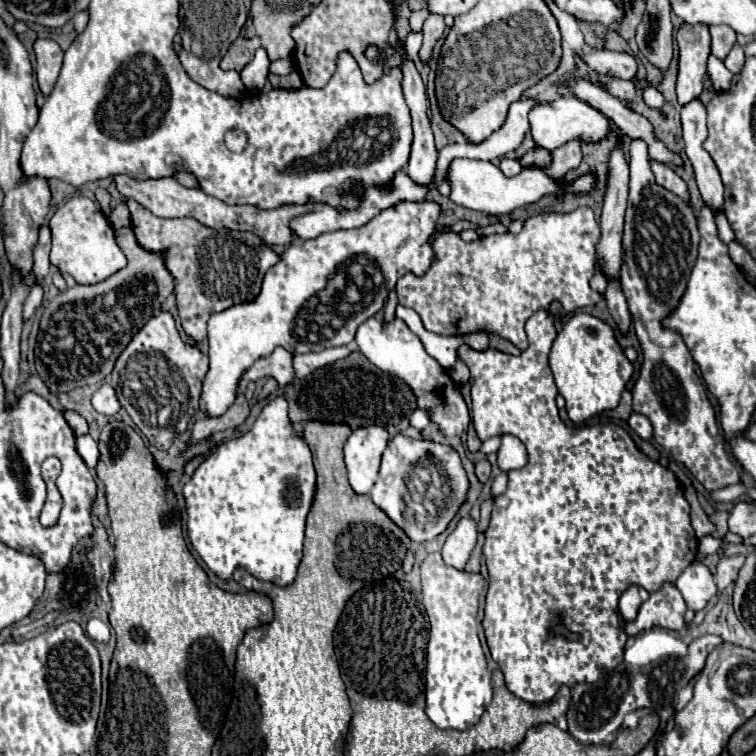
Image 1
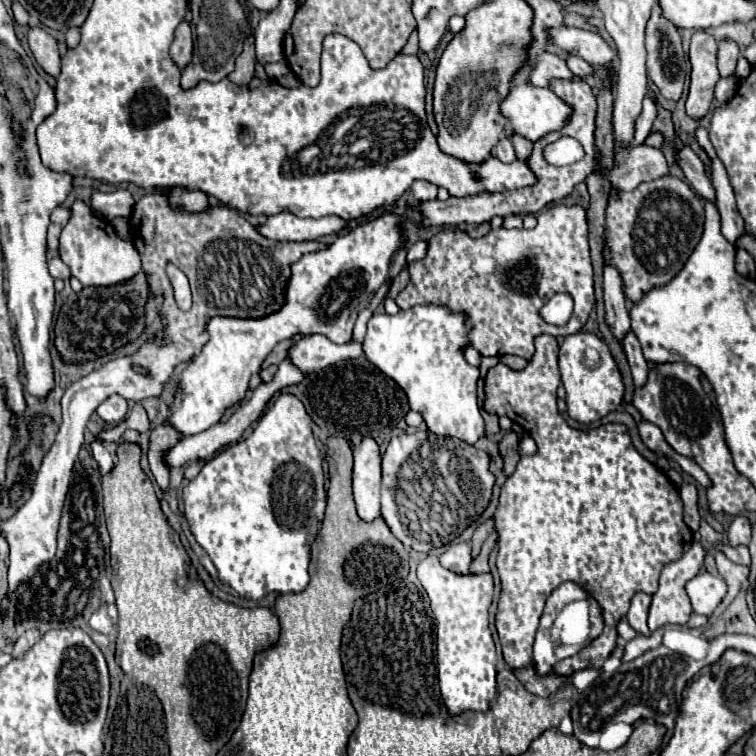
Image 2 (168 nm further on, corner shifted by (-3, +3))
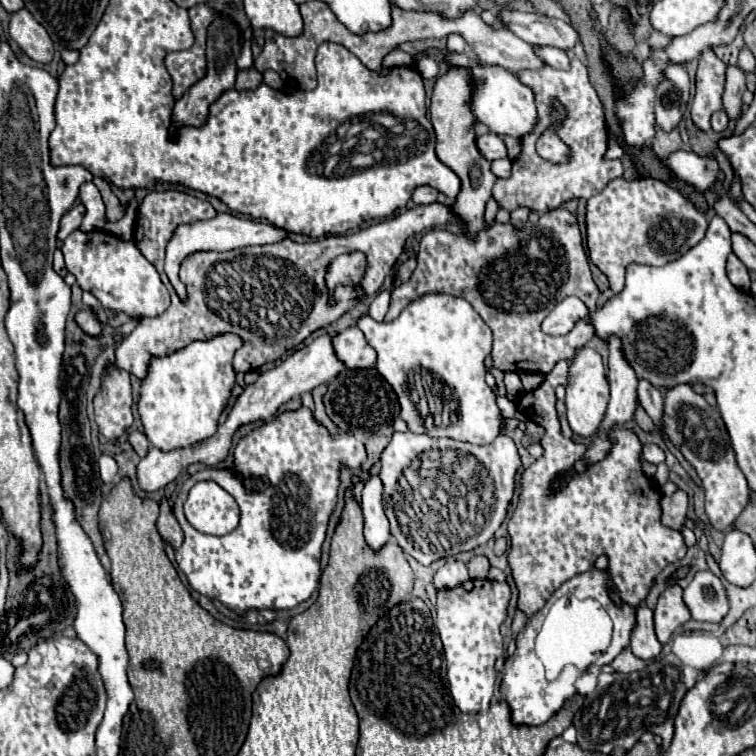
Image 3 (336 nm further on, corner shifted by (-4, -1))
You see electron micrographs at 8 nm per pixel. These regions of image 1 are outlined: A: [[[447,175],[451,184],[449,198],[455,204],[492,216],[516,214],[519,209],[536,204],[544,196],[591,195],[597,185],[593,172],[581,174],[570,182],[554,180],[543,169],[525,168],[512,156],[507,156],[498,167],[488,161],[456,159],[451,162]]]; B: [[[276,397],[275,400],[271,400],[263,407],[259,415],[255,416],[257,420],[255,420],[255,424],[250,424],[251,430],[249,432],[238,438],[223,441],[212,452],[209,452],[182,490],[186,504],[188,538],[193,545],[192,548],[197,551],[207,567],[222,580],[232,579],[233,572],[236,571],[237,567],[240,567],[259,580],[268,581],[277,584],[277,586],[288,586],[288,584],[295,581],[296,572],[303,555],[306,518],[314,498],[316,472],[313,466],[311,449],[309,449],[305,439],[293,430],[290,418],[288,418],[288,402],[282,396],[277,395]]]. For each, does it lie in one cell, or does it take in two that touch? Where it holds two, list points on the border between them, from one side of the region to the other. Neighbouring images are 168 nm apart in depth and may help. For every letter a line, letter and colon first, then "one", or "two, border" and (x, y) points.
A: two, border (498, 166), (507, 176), (515, 175), (523, 167)
B: one

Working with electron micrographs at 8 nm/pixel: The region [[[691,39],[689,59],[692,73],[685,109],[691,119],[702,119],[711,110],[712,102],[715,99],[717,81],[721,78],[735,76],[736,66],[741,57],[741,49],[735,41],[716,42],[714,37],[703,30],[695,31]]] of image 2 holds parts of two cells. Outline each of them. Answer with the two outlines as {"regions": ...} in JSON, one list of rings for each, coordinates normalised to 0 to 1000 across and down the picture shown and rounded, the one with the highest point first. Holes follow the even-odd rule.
{"regions":[[[[930,40],[919,41],[914,52],[915,97],[906,144],[914,157],[929,157],[940,146],[946,115],[954,104],[948,91],[950,56]]],[[[972,54],[950,56],[948,91],[954,103],[972,101],[974,87],[980,75],[980,65]]]]}

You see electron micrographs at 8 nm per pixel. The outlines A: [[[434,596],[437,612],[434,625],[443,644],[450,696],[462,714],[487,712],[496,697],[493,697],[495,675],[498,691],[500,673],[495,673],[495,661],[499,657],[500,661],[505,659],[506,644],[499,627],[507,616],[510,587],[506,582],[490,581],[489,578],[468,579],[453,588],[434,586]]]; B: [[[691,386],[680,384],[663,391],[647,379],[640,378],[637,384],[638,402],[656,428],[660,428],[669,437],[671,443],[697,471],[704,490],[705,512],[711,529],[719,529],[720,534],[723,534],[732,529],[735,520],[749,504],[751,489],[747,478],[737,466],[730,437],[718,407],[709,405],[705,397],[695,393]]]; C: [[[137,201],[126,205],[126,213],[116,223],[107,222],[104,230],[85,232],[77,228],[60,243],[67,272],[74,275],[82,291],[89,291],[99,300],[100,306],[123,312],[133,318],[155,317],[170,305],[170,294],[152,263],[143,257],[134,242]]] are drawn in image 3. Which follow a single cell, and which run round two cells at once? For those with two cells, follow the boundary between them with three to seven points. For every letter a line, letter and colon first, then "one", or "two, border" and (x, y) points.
A: one
B: two, border (663, 391), (660, 416), (661, 428)
C: two, border (103, 230), (120, 236), (125, 240), (133, 240)

